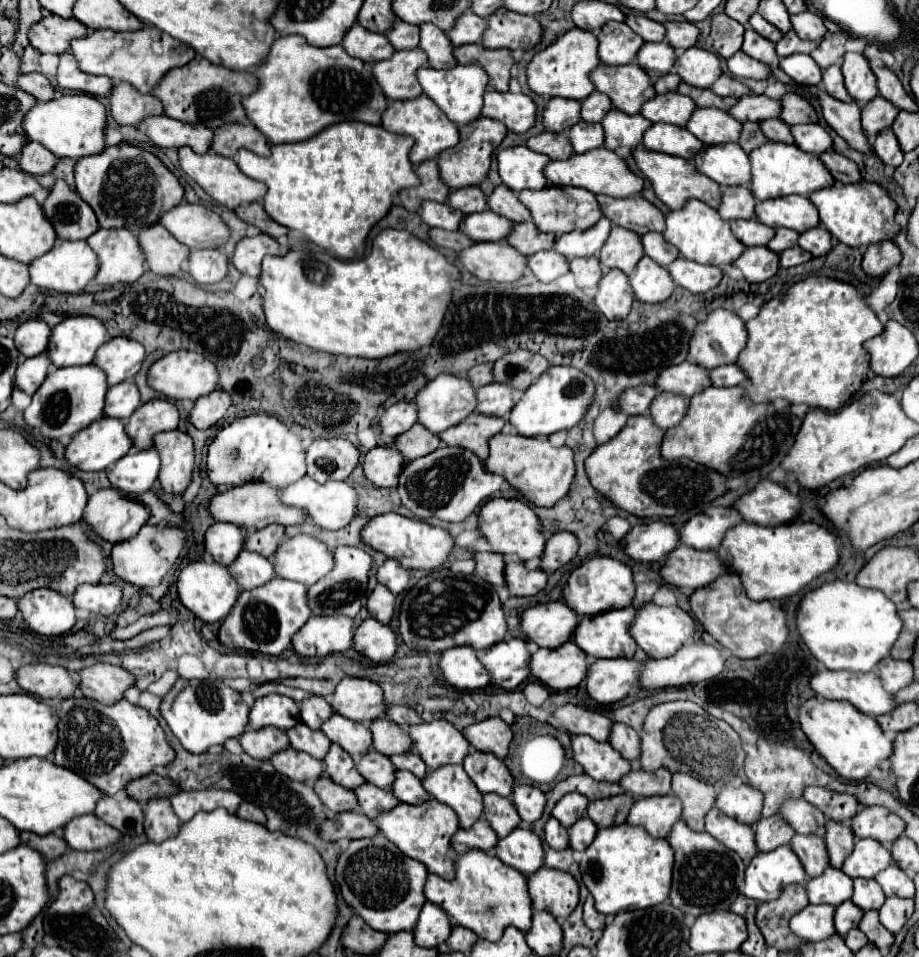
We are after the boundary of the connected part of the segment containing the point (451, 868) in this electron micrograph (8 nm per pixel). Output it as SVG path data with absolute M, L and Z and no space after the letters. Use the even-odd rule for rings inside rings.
M437 799L425 801L421 805L399 803L395 809L385 811L377 819L377 827L383 835L393 841L407 857L421 861L429 873L435 873L443 879L455 879L455 859L451 855L451 835L461 827L459 817L447 805Z

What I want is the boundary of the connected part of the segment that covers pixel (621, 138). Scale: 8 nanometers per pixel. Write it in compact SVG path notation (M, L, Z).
M611 109L607 117L603 119L603 129L605 129L605 147L615 151L617 147L627 147L635 149L643 141L643 133L653 125L649 119L643 115L627 115L623 111Z

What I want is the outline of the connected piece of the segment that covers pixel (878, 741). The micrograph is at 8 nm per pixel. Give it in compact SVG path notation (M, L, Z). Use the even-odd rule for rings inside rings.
M809 699L799 707L799 723L809 743L823 753L823 759L847 781L861 781L871 769L887 761L893 751L893 741L879 729L875 717L869 717L851 703L831 699Z

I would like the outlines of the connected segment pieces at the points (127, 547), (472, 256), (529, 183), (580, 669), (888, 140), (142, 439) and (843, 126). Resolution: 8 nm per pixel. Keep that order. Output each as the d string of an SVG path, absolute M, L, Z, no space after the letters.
M145 525L135 537L113 545L113 549L111 549L113 571L125 583L137 585L141 589L143 587L155 587L155 585L159 585L159 581L165 577L165 573L177 561L181 549L183 549L183 543L185 543L185 533L179 527L171 527L171 525L155 525L153 527L153 525Z
M475 243L459 257L463 267L483 281L513 283L527 269L527 257L507 243Z
M525 145L509 147L497 153L499 175L503 183L519 193L523 189L543 189L547 187L547 177L543 173L551 159L547 155L535 153Z
M571 641L557 649L537 649L529 659L529 673L553 691L577 687L587 675L587 655Z
M891 129L881 131L879 137L875 137L873 147L875 147L875 155L877 155L885 165L899 167L899 165L903 163L903 151L901 151L899 141L895 139L895 133L893 133Z
M153 399L135 409L127 421L127 435L133 439L135 449L151 449L153 435L177 429L179 411L167 399Z
M807 87L815 97L819 97L821 107L823 107L823 117L825 121L835 129L837 135L841 135L849 147L865 153L865 155L873 155L873 147L869 143L869 139L863 135L863 127L861 127L861 109L857 103L843 103L833 99L831 95L827 95L825 91L819 91L817 87Z

